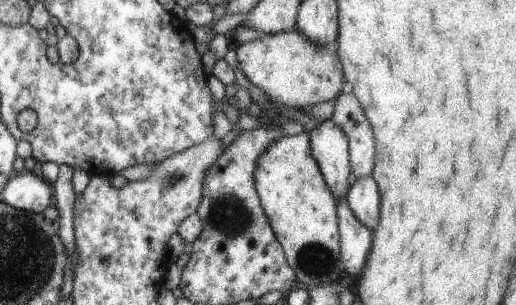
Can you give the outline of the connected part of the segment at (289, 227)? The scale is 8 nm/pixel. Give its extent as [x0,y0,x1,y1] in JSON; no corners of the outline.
[254,132,344,289]

